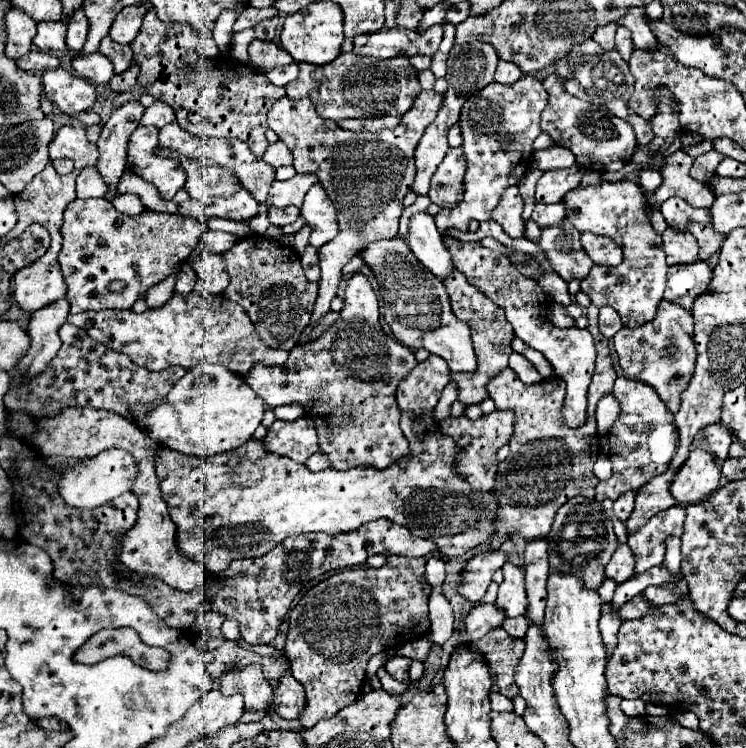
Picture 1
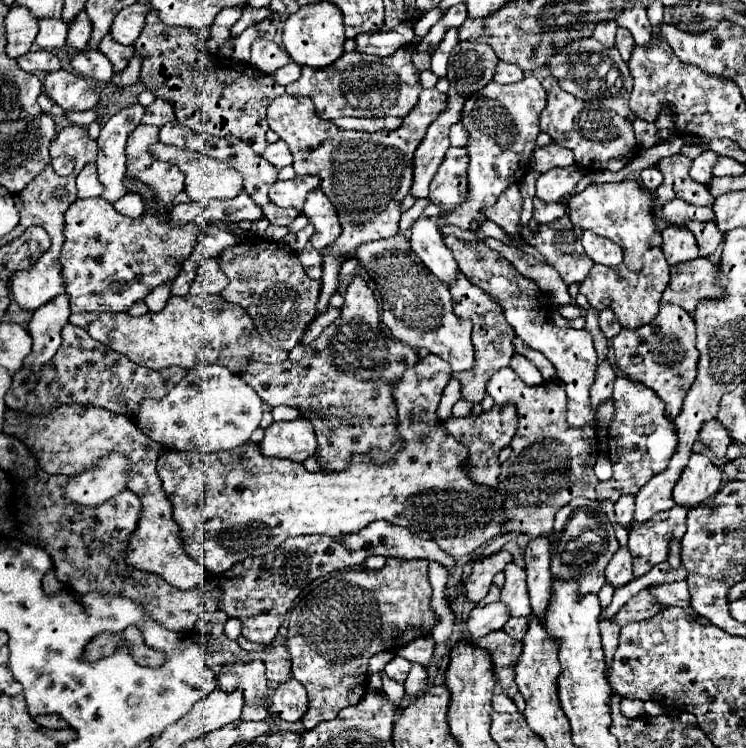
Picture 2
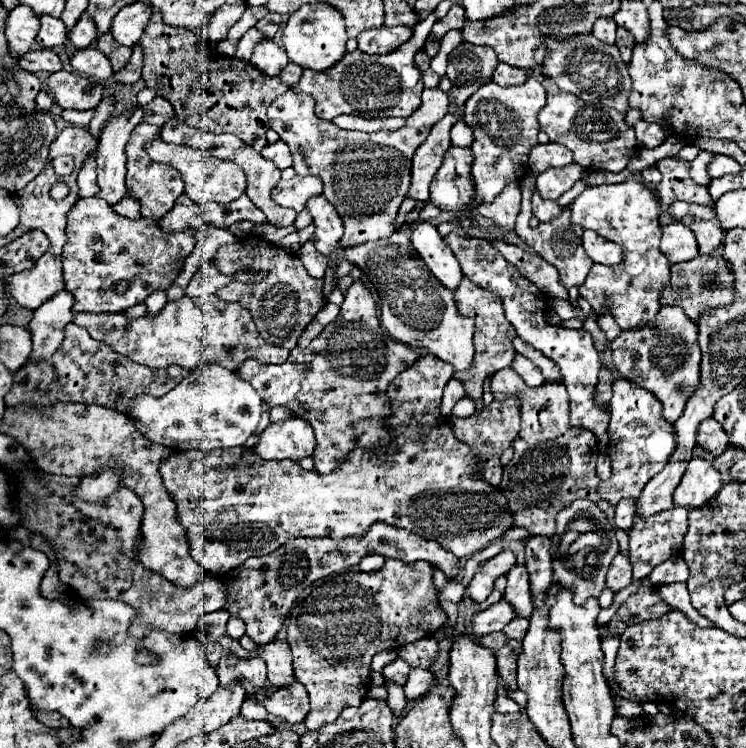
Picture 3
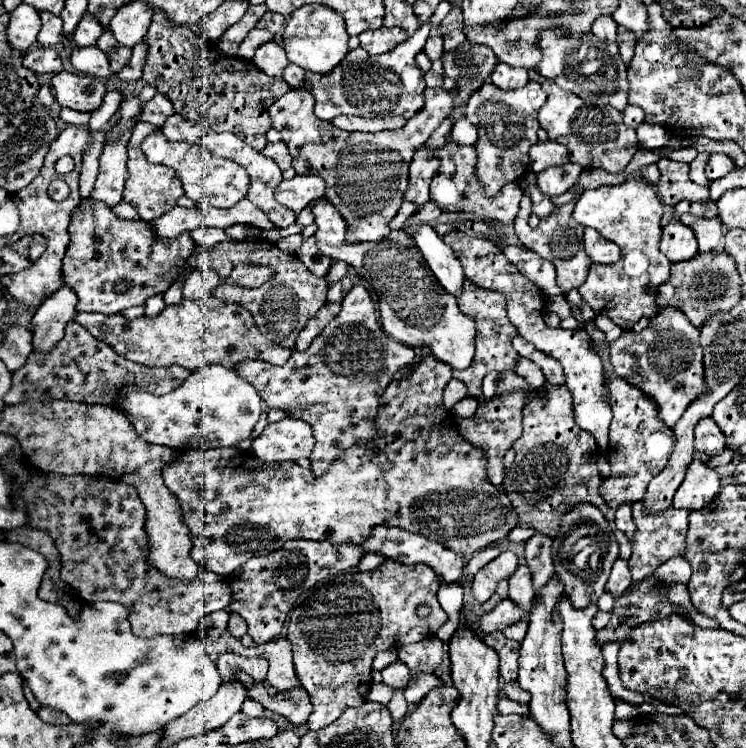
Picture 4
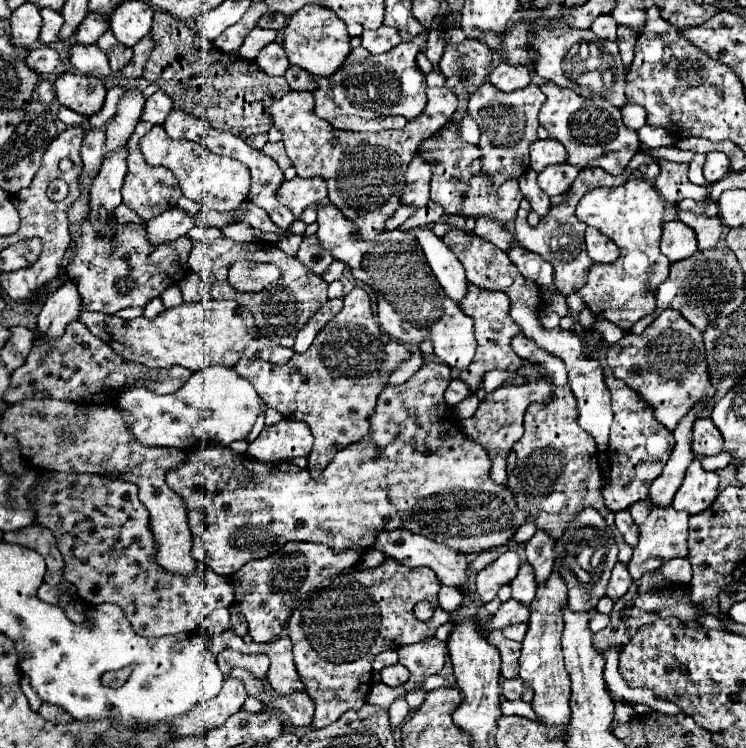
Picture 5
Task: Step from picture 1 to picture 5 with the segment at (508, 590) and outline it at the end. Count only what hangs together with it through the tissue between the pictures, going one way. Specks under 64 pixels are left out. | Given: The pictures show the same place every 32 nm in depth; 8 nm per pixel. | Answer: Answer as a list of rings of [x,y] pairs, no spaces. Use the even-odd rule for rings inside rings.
[[[522,564],[516,578],[510,582],[512,588],[512,598],[524,606],[530,606],[530,602],[536,596],[536,582],[532,576],[532,566],[530,564]]]

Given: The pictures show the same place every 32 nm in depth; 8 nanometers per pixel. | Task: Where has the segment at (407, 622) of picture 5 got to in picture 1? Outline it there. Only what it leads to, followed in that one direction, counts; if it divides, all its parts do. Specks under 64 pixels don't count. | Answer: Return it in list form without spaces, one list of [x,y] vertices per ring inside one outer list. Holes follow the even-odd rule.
[[[388,556],[388,562],[382,568],[350,568],[336,572],[334,576],[312,586],[300,602],[290,610],[290,630],[284,644],[284,654],[290,660],[292,676],[304,686],[306,706],[302,708],[298,720],[304,728],[312,728],[324,718],[332,718],[338,710],[352,704],[362,692],[362,682],[366,674],[366,664],[374,654],[384,650],[400,648],[416,636],[424,636],[430,630],[428,620],[428,596],[430,588],[422,586],[426,558],[408,558],[408,556]]]

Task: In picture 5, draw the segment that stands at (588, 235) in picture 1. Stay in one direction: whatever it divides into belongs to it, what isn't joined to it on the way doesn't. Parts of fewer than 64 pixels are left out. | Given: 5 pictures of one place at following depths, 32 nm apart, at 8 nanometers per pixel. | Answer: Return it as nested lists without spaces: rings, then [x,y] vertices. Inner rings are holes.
[[[586,228],[586,252],[594,262],[602,264],[616,262],[620,256],[620,248],[596,228]]]

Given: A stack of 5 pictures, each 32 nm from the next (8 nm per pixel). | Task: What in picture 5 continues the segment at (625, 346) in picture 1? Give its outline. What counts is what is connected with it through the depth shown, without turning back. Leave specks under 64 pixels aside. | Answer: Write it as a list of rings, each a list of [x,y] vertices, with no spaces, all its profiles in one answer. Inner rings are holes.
[[[666,308],[642,334],[624,334],[616,344],[608,348],[608,364],[616,378],[624,380],[630,388],[640,392],[642,400],[652,404],[654,416],[662,422],[668,430],[674,430],[680,418],[696,404],[696,400],[704,400],[712,396],[712,386],[708,384],[708,370],[704,364],[704,346],[702,346],[702,332],[696,330],[678,310]]]

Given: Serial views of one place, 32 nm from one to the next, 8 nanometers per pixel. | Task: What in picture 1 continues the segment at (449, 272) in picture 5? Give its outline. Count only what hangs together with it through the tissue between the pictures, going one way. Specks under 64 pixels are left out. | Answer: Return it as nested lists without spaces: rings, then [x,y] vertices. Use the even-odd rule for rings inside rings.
[[[418,212],[410,216],[408,222],[408,246],[414,252],[414,256],[438,278],[448,276],[448,272],[454,270],[454,264],[450,260],[448,250],[442,244],[442,236],[436,230],[434,216],[428,212]]]

